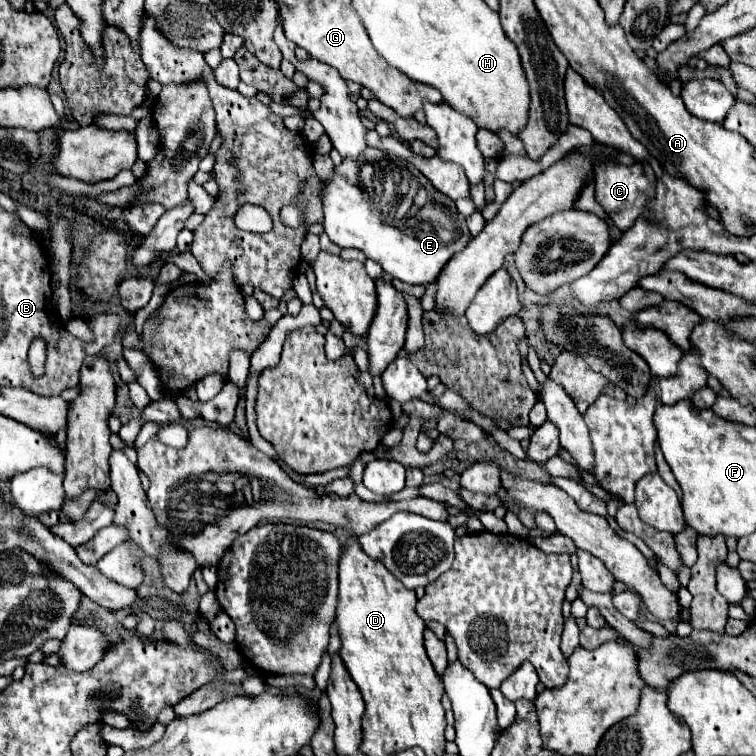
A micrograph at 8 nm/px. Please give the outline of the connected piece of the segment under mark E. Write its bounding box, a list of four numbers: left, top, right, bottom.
[322,146,470,284]

